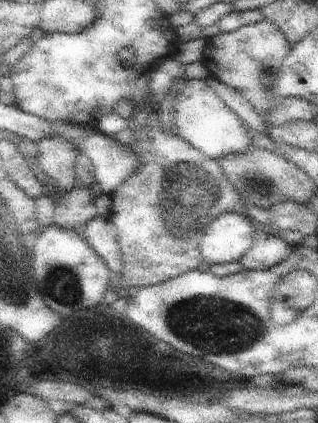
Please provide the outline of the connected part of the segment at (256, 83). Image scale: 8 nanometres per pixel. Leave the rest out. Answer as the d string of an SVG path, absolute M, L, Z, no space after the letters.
M267 19L256 24L247 24L230 32L221 32L206 38L203 65L210 75L239 93L254 107L267 127L271 127L270 109L276 101L272 98L272 87L280 73L283 60L291 51L283 32Z

